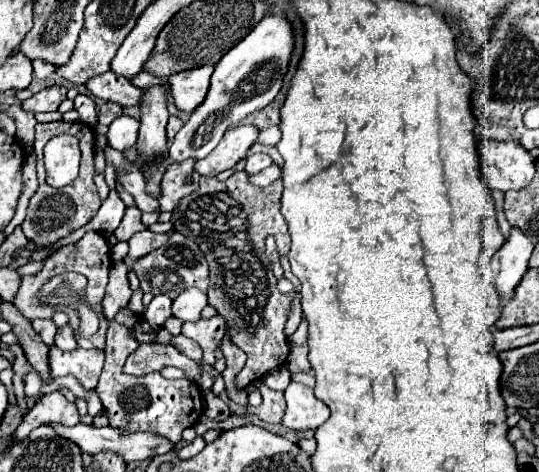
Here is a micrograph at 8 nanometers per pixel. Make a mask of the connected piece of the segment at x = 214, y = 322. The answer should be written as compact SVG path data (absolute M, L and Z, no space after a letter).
M216 315L212 319L202 319L200 323L184 323L182 333L190 339L194 339L202 351L204 351L204 363L214 365L218 359L222 359L222 353L216 353L220 347L222 335L224 335L226 319L222 315Z

